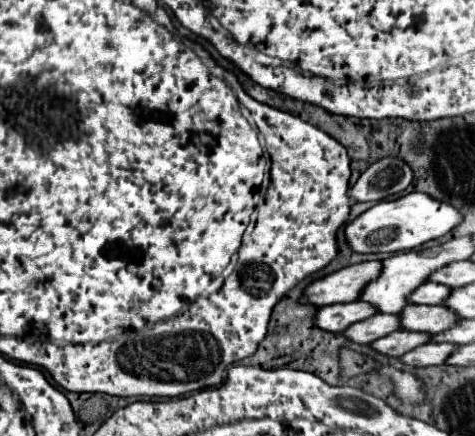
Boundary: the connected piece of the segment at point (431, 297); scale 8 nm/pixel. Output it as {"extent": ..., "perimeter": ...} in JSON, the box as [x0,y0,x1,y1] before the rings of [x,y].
{"extent":[411,283,451,305],"perimeter":[[[423,283],[423,287],[419,287],[419,291],[415,291],[415,295],[411,295],[411,303],[421,303],[421,305],[441,305],[445,303],[447,295],[451,295],[451,287],[443,285],[443,283]]]}

